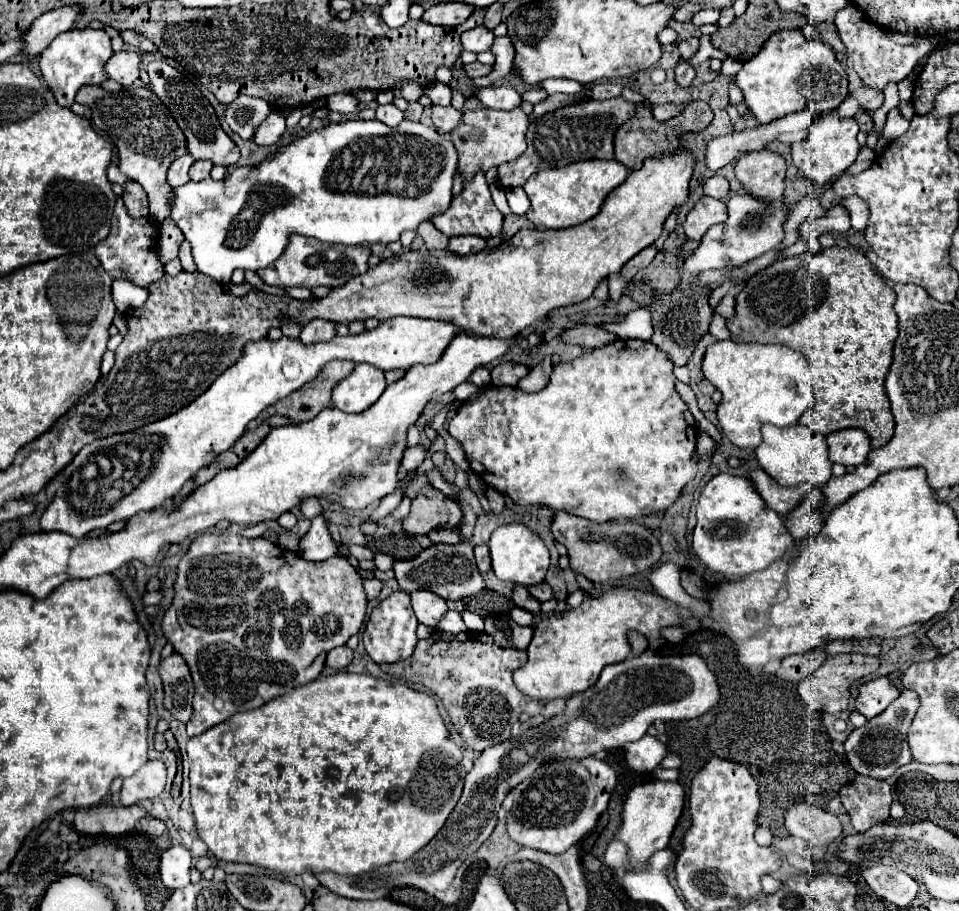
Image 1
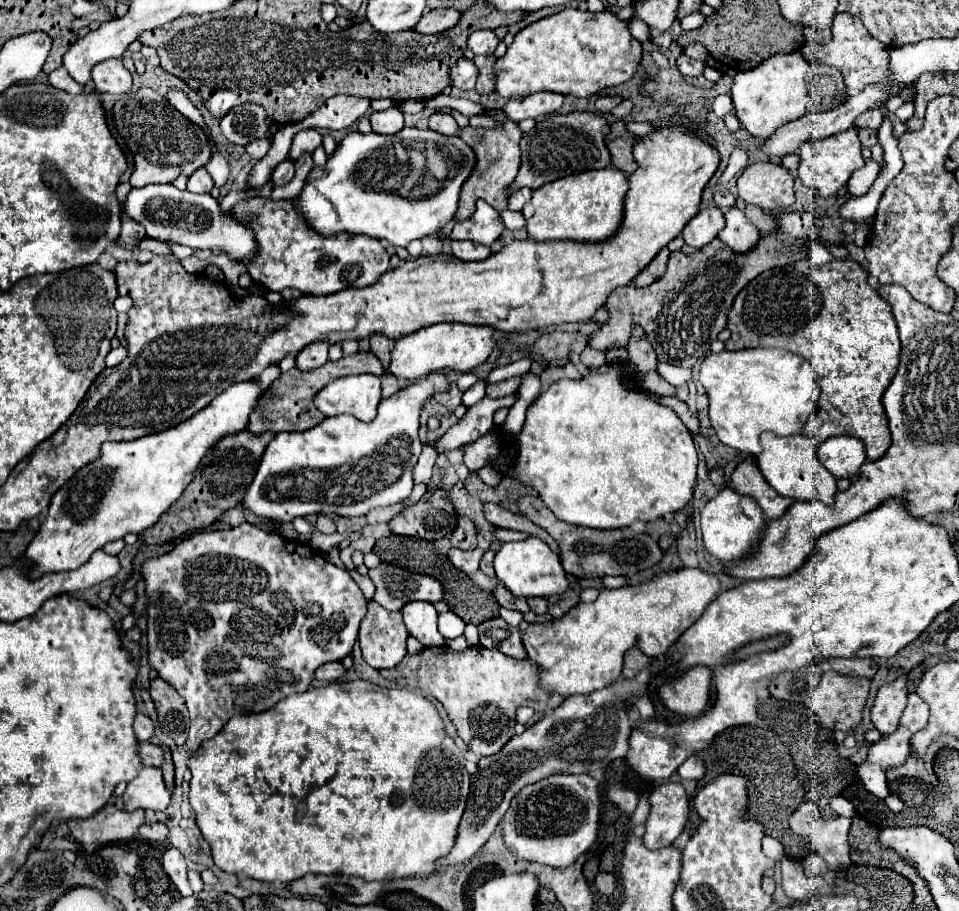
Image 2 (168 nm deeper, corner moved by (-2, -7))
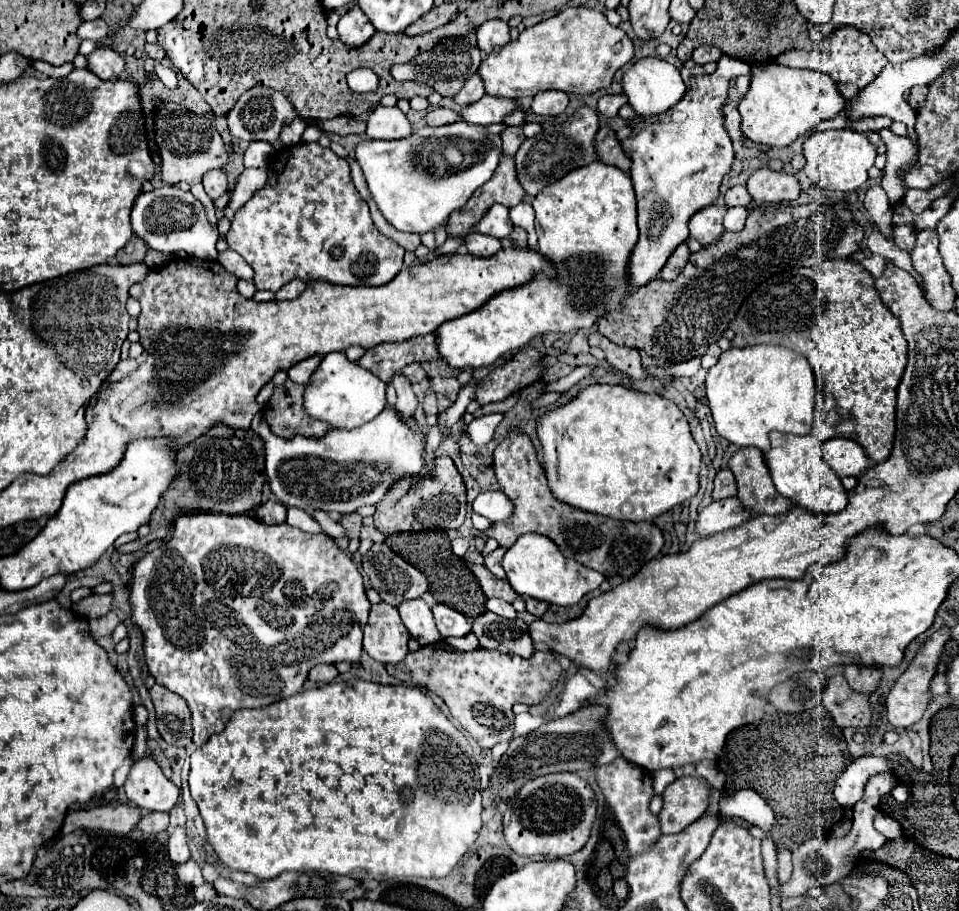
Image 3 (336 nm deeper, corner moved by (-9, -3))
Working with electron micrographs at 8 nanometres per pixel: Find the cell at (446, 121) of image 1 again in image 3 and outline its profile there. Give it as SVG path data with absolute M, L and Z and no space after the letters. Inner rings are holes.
M436 107L432 111L428 111L426 115L426 121L430 127L442 127L442 125L450 125L454 121L458 121L460 115L452 109L442 109L442 107Z

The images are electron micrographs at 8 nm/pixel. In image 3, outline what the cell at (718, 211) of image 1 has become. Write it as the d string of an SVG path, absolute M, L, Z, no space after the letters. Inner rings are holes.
M708 205L706 209L700 209L698 213L694 213L688 221L690 237L694 237L704 247L718 241L724 231L722 227L724 213L726 213L724 205Z

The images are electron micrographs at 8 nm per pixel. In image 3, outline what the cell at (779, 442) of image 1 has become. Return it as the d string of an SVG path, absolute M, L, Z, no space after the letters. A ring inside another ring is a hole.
M772 431L770 441L772 441L772 449L766 453L766 465L770 469L774 487L778 489L780 495L792 499L796 505L804 509L810 509L812 513L838 513L848 505L840 477L824 461L822 445L820 441L816 441L816 437L812 435L794 437Z

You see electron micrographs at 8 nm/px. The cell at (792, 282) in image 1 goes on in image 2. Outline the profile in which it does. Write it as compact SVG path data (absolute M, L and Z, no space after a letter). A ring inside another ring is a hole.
M833 259L825 265L797 261L793 265L761 273L745 289L741 289L729 311L727 329L731 331L731 339L725 341L725 349L739 351L747 347L779 347L805 357L815 371L815 379L821 391L817 413L805 425L807 435L817 443L837 435L857 437L865 443L867 459L875 461L891 445L891 431L881 395L895 377L901 343L891 307L867 283L867 277L867 271L853 259Z

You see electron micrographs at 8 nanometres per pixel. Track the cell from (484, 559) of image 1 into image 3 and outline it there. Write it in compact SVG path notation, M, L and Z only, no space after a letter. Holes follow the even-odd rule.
M498 547L496 551L492 551L492 553L488 553L488 555L484 557L486 567L488 567L496 577L504 577L504 569L502 569L502 557L504 557L504 553L506 553L506 549L504 549L504 547Z

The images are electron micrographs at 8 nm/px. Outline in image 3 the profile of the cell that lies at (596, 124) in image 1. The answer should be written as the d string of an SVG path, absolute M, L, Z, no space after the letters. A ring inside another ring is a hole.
M580 107L570 121L562 121L562 123L550 123L544 125L542 131L530 139L526 139L518 153L516 153L516 169L518 169L518 181L524 187L526 193L536 195L540 189L552 185L554 181L562 179L564 175L568 175L572 169L584 167L588 163L598 161L598 153L594 137L596 131L600 127L598 121L598 113L590 107Z

